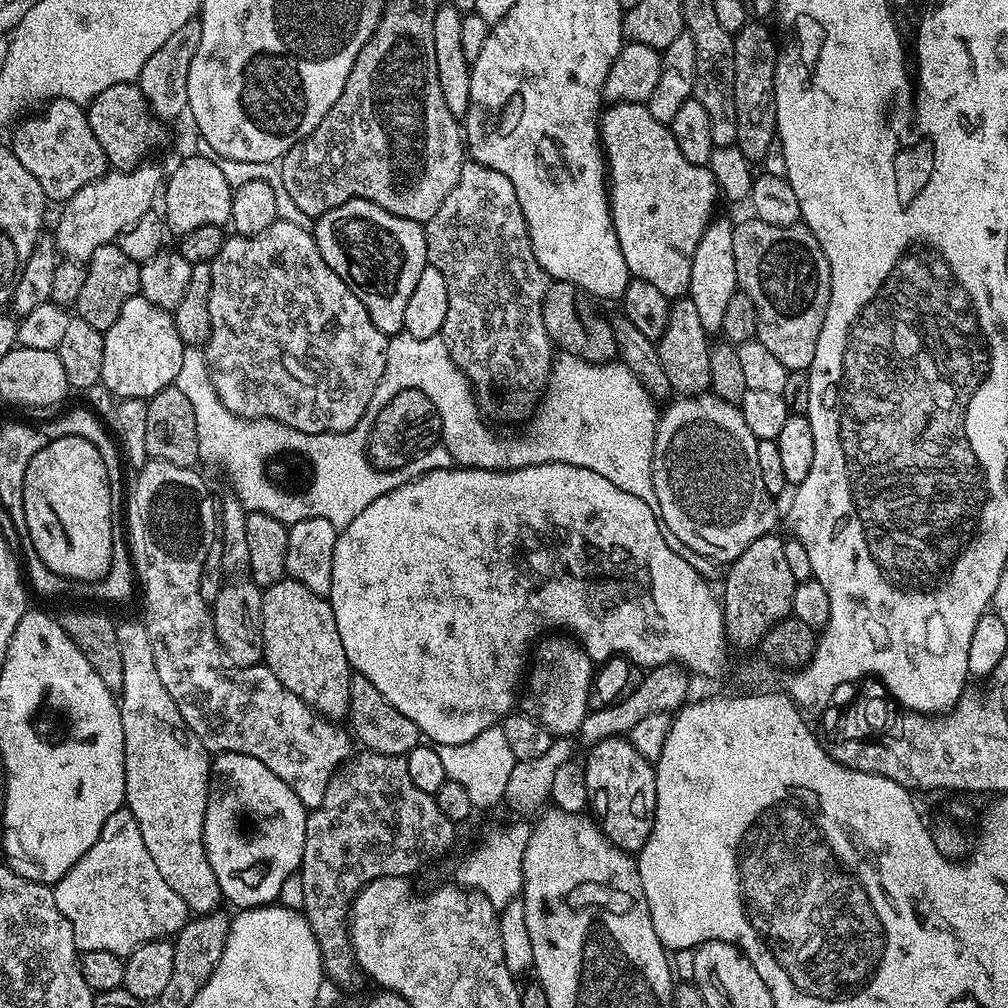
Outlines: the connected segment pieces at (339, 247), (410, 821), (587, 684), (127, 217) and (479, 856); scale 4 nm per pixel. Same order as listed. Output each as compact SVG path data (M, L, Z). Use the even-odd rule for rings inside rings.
M351 200L322 214L315 221L314 235L326 266L352 287L366 306L370 322L389 338L404 331L410 294L422 270L429 267L424 225L398 218L369 200Z
M360 750L340 765L340 771L333 774L330 786L326 786L320 805L309 811L306 846L302 850L298 872L306 897L302 911L314 930L327 979L336 985L346 986L358 975L356 958L352 955L352 940L348 937L348 917L352 899L360 889L383 876L407 877L408 872L418 871L431 856L442 855L455 842L456 828L454 821L438 810L435 795L414 786L410 770L406 770L405 757Z
M552 634L535 645L530 656L526 687L522 692L524 715L533 716L542 726L546 726L553 737L568 738L579 733L590 711L588 696L590 700L593 692L594 661L575 639L564 634Z
M141 162L137 168L129 172L109 170L94 182L82 186L78 194L74 194L63 205L64 213L54 231L54 239L61 257L70 260L88 261L98 250L98 246L113 243L120 233L125 232L138 218L153 211L155 202L162 192L166 180L165 169L156 164Z
M514 822L510 826L500 826L490 831L457 868L457 881L471 891L480 892L493 908L505 908L523 891L525 850L532 830L530 822Z

